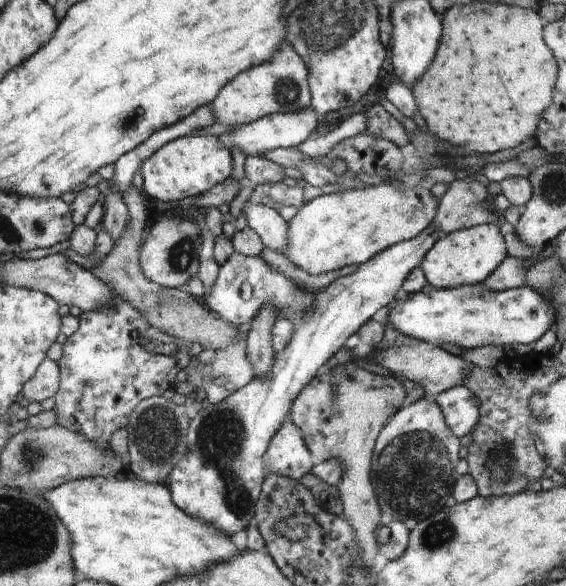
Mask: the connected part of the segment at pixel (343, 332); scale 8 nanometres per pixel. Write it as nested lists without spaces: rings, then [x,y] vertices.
[[[431,224],[415,238],[395,243],[360,264],[353,274],[342,276],[329,287],[319,290],[316,294],[315,309],[299,318],[299,322],[295,322],[292,341],[284,348],[280,358],[274,358],[272,371],[266,377],[253,378],[247,386],[232,390],[229,396],[216,405],[204,404],[188,424],[185,456],[172,468],[168,476],[167,487],[171,490],[172,499],[184,513],[211,523],[216,531],[225,534],[237,534],[249,524],[249,520],[256,516],[256,504],[263,493],[264,480],[268,476],[264,455],[267,454],[268,444],[273,436],[285,424],[285,418],[289,414],[288,406],[292,404],[292,400],[319,372],[326,369],[327,360],[344,345],[349,336],[358,332],[369,319],[380,316],[394,303],[395,294],[402,288],[409,272],[420,266],[443,235],[443,231]]]

